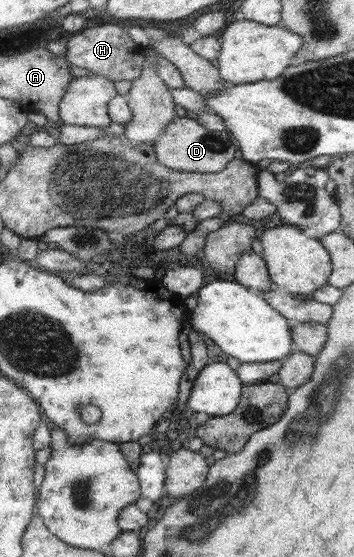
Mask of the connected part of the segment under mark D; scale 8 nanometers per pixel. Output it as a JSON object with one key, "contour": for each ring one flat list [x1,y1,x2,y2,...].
{"contour":[[188,117,178,118,167,126,165,133,155,143,159,162,179,172,216,173,222,171,229,160,233,160,237,144,225,129,214,132,205,130,196,120]]}

